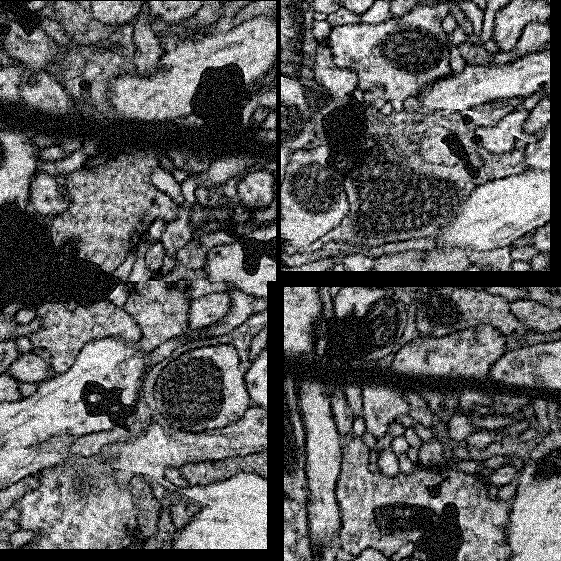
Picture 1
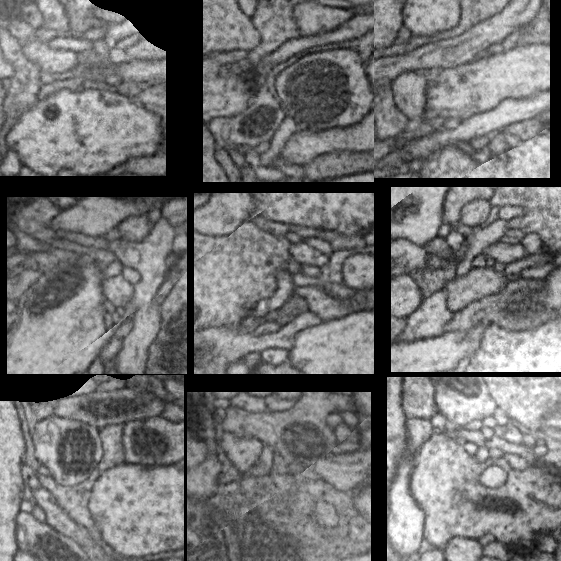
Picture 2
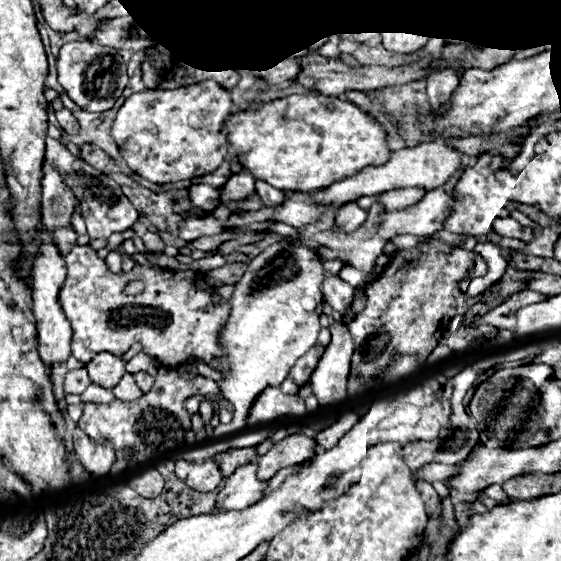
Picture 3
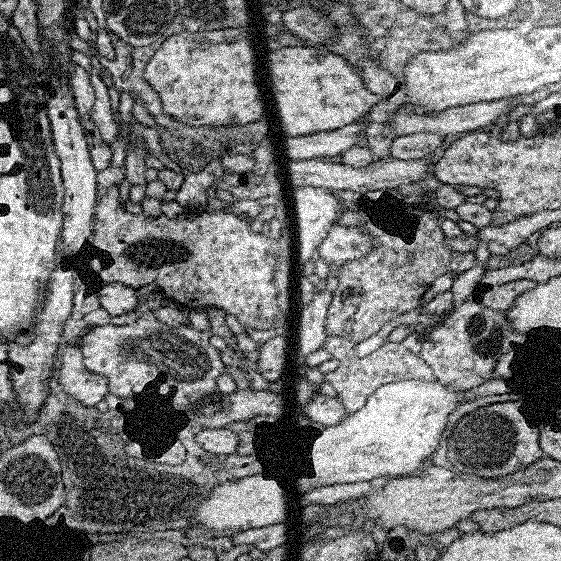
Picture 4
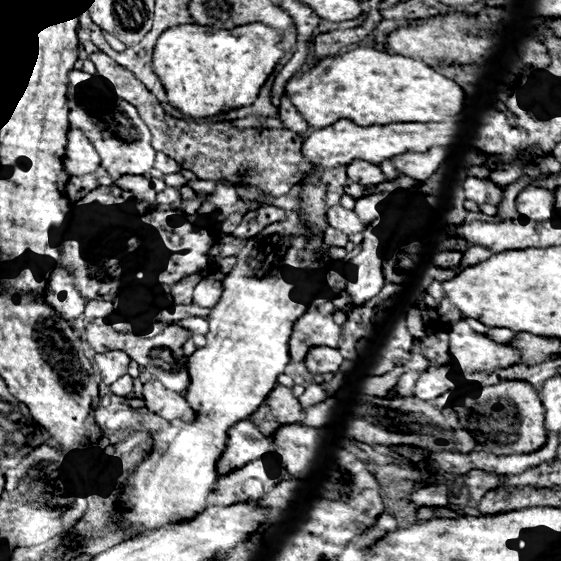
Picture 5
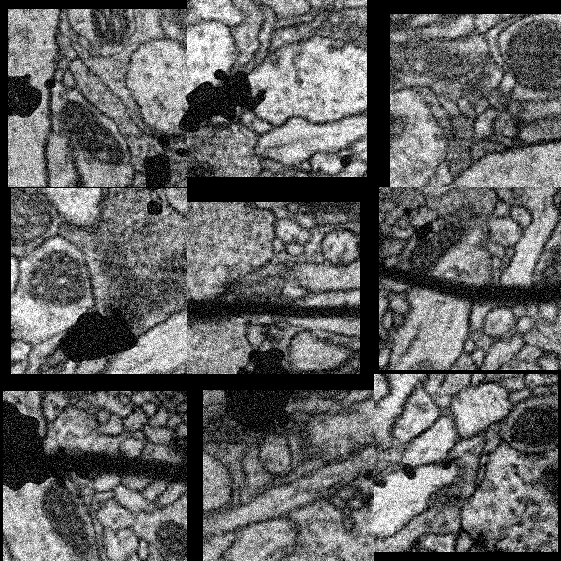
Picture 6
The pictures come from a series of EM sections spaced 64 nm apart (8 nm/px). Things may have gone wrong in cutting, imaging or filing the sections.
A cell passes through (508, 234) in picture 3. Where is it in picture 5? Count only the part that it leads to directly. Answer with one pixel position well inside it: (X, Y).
(481, 192)

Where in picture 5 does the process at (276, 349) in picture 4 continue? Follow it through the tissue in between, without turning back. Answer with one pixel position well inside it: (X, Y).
(313, 329)

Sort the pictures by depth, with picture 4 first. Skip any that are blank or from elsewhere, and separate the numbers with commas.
4, 1, 3, 2, 6, 5

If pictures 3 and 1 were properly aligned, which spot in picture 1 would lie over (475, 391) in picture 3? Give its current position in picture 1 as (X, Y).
(157, 373)

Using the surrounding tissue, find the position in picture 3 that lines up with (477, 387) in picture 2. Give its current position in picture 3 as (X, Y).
(118, 198)

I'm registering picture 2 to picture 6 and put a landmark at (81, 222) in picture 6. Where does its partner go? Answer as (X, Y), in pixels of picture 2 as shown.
(200, 509)

